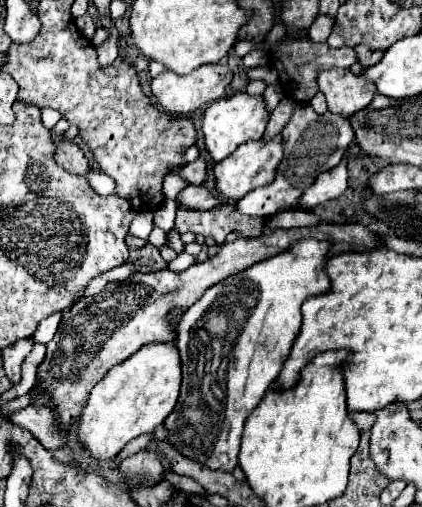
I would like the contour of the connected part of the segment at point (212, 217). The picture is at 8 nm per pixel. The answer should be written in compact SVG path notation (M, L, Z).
M178 205L174 229L180 235L190 231L194 235L212 237L216 239L216 243L224 243L226 235L236 231L240 219L242 215L234 211L234 205L220 205L210 211L198 211L198 209L188 209Z

